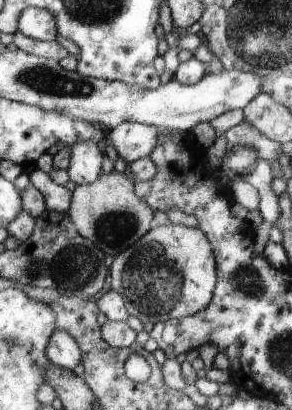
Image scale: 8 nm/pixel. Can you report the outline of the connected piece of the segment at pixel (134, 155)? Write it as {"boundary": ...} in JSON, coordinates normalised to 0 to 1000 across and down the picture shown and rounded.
{"boundary":[[[418,298],[373,320],[370,341],[397,361],[408,383],[449,400],[514,380],[541,349],[545,312],[479,298]]]}

